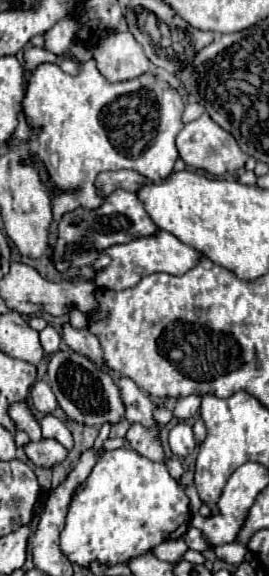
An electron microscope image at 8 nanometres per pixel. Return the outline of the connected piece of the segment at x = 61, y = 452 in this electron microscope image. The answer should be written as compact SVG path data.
M40 440L40 442L28 442L24 448L24 454L28 456L28 460L36 466L44 466L44 468L52 468L54 464L62 462L68 454L68 450L56 442L56 440Z

